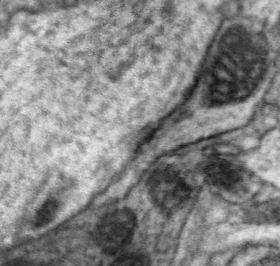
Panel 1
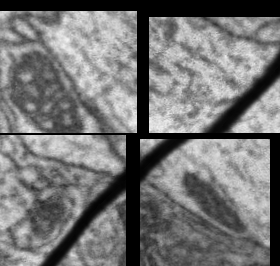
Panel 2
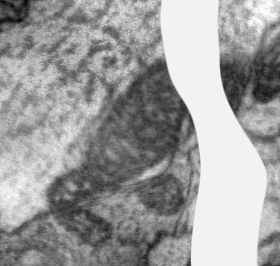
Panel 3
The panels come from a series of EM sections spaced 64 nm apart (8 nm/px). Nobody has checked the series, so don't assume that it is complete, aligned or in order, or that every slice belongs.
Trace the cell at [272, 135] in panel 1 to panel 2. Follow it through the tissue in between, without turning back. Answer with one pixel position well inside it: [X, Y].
[4, 198]

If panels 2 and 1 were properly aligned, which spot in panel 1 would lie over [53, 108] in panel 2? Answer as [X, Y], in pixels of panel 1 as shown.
[234, 75]

